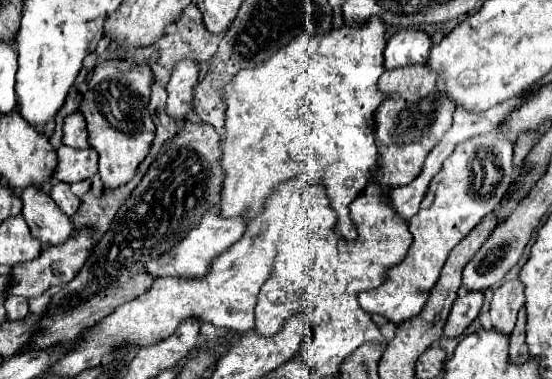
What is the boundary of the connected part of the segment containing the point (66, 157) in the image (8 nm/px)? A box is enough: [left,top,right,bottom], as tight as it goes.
[55,145,97,183]

